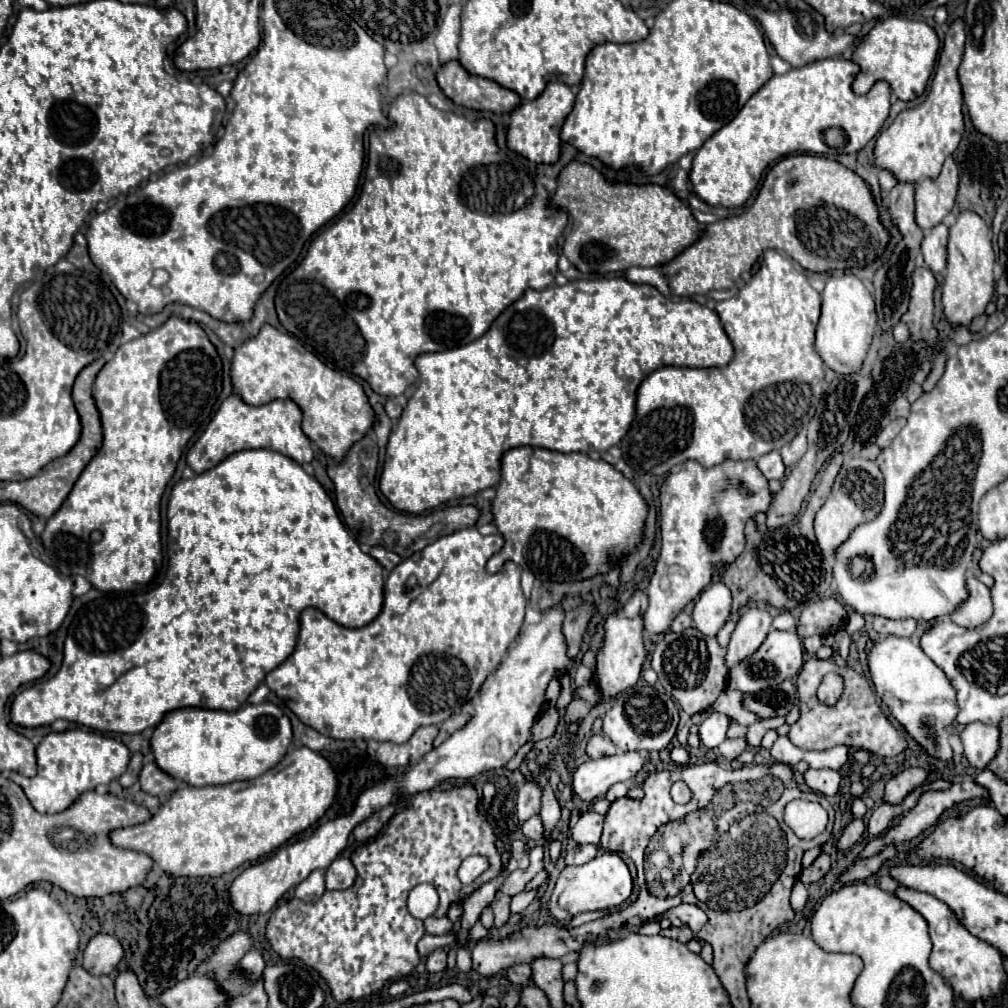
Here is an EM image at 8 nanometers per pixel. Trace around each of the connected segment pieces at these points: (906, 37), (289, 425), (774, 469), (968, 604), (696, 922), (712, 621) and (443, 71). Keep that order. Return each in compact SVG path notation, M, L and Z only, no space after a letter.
M887 18L883 22L877 22L877 26L855 48L853 62L861 66L861 72L853 82L853 92L867 94L875 82L885 80L891 84L891 90L899 100L905 102L915 100L927 88L937 52L939 52L939 38L935 30L925 22L907 18Z
M229 396L219 412L213 416L201 438L189 448L187 464L193 472L205 472L219 464L219 460L227 458L233 452L249 450L249 448L269 448L281 452L283 456L293 458L299 464L313 460L313 448L309 438L301 430L301 410L293 400L273 400L263 406L249 406L241 400L241 396Z
M777 450L761 456L761 458L757 460L757 466L759 466L759 470L761 470L769 480L773 480L773 478L775 478L775 480L783 480L783 478L785 478L785 464L783 464L781 454L779 454Z
M975 576L967 578L969 598L951 614L951 620L965 628L977 628L993 616L993 602L989 588L981 584Z
M679 904L669 910L669 920L675 928L687 926L691 932L697 932L707 922L707 914L693 904Z
M715 582L709 584L699 594L691 616L701 634L717 636L717 632L723 628L723 624L729 618L729 610L731 610L731 592L727 590L725 584Z
M457 60L439 68L437 82L449 100L465 108L511 114L521 104L517 92L511 92L493 80L469 74Z

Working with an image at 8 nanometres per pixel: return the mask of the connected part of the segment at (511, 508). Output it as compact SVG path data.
M521 446L507 450L501 460L501 482L493 500L495 526L505 538L505 546L487 562L487 572L495 572L507 560L513 560L523 570L531 570L535 578L549 582L577 582L597 574L607 574L611 568L635 554L645 540L649 504L625 474L615 470L605 460L593 460L581 452L555 452L547 448Z

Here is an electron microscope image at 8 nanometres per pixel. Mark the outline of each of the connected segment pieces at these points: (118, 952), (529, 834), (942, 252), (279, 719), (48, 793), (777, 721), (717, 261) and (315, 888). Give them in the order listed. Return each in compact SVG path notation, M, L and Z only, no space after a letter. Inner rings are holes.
M97 934L89 940L83 950L83 968L93 976L109 976L117 970L117 964L123 958L123 948L117 938L109 934Z
M541 816L529 818L529 820L521 826L521 834L523 834L525 838L529 838L529 840L535 840L535 842L543 840L543 836L545 836L545 826L543 826Z
M937 224L923 238L921 252L925 256L927 266L933 272L943 272L943 268L945 268L945 262L947 262L947 238L949 238L949 228L945 224Z
M271 702L245 704L245 708L233 712L189 706L171 710L163 716L163 720L153 730L151 750L155 754L155 764L171 778L187 782L189 786L209 786L209 784L229 784L235 780L249 780L267 772L285 756L291 738L293 732L289 718L285 718L285 712Z
M79 728L47 734L37 746L39 772L33 778L25 778L11 772L9 778L23 788L33 808L41 814L57 814L67 810L83 792L95 790L97 784L109 784L119 778L129 762L129 750L125 744L101 736L97 732L83 732Z
M775 716L775 718L763 718L763 720L755 722L753 726L749 726L749 732L747 732L747 744L749 744L749 746L759 746L763 734L765 734L767 730L771 730L771 728L779 728L783 722L785 722L785 718L781 718L781 716Z
M797 154L793 158L789 156L783 158L769 170L753 206L745 214L709 224L703 236L693 246L689 246L687 250L683 250L679 256L675 256L671 262L663 266L663 272L669 280L673 294L693 296L693 294L707 294L711 290L731 288L741 278L743 272L751 272L755 260L767 248L783 250L805 270L829 272L829 270L851 270L851 268L869 266L871 262L875 262L885 254L889 240L891 234L881 220L881 212L877 208L875 196L871 194L871 188L859 174L823 156Z
M315 870L311 872L311 876L307 876L307 880L303 880L297 888L295 888L295 896L303 902L317 902L323 892L325 892L325 878L323 878L323 870Z

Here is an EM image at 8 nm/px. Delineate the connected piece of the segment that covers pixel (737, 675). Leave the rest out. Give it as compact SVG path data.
M771 630L767 640L761 644L761 648L749 656L747 660L743 660L743 664L737 664L735 668L729 670L729 686L731 688L739 688L747 694L757 694L761 690L765 690L767 686L775 686L781 684L783 680L791 680L799 674L803 666L803 646L801 646L801 638L795 632L779 632L779 630Z

